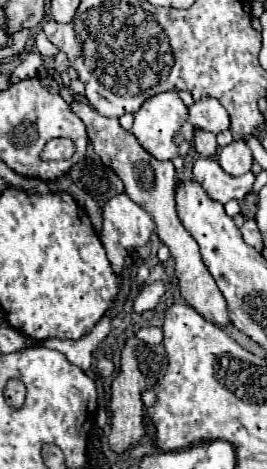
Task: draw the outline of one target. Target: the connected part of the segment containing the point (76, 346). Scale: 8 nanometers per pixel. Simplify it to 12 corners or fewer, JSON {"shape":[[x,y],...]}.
{"shape":[[103,316],[79,340],[43,340],[45,348],[63,352],[71,364],[87,372],[93,350],[109,334]]}

